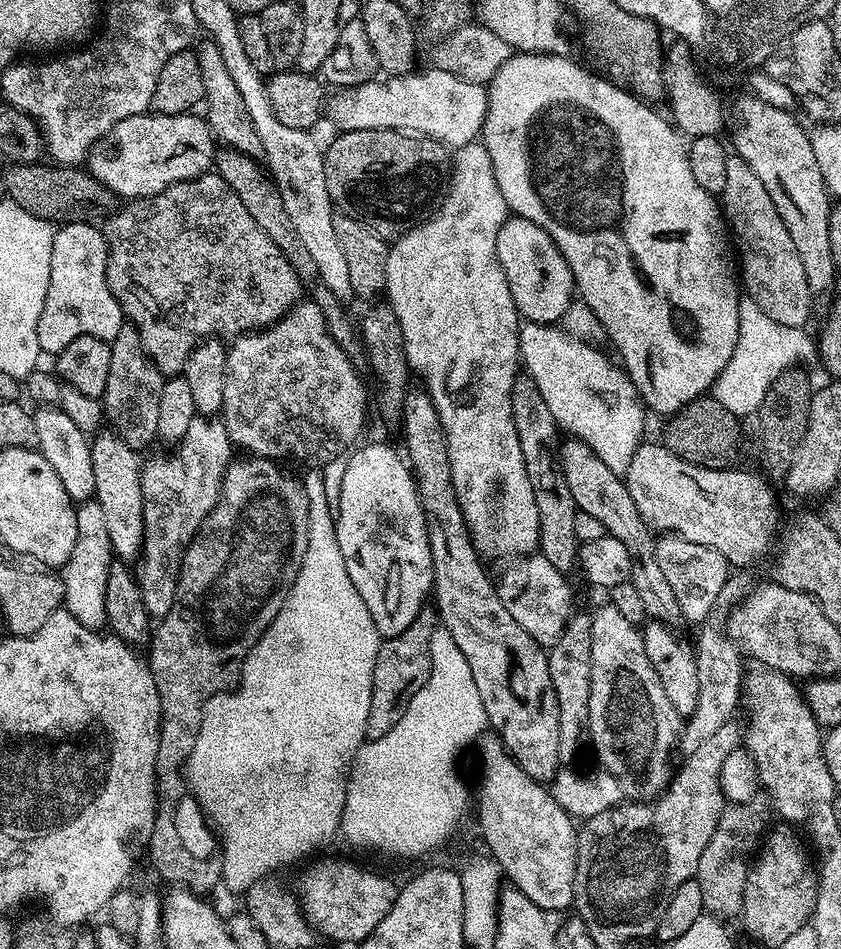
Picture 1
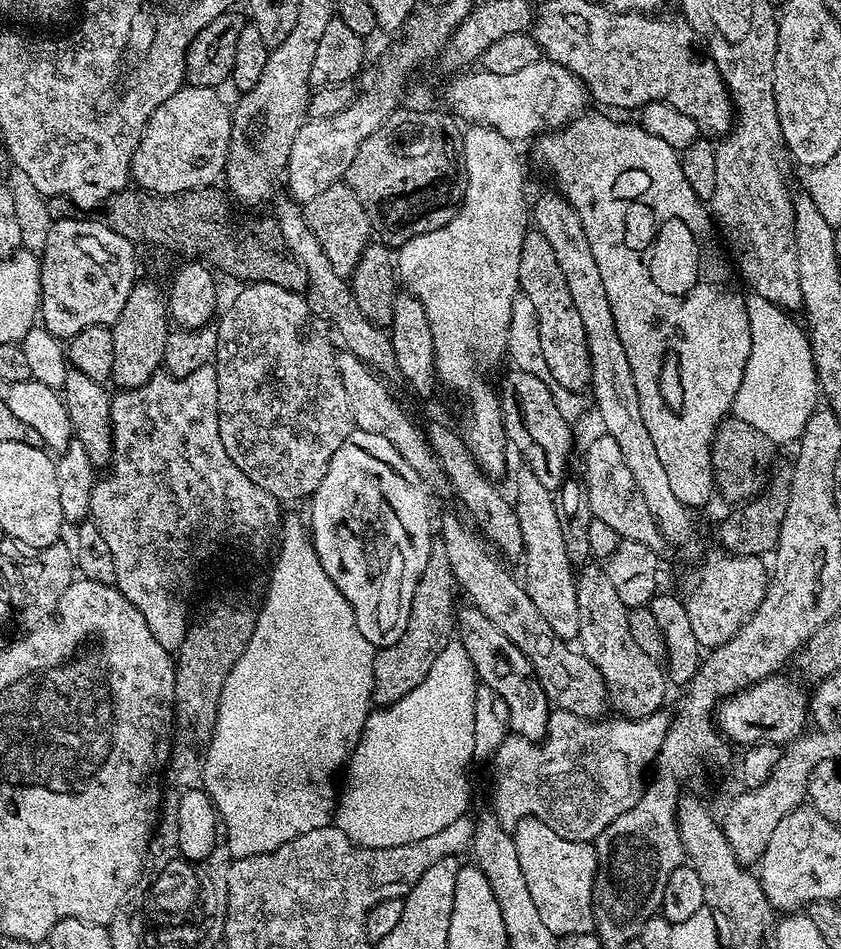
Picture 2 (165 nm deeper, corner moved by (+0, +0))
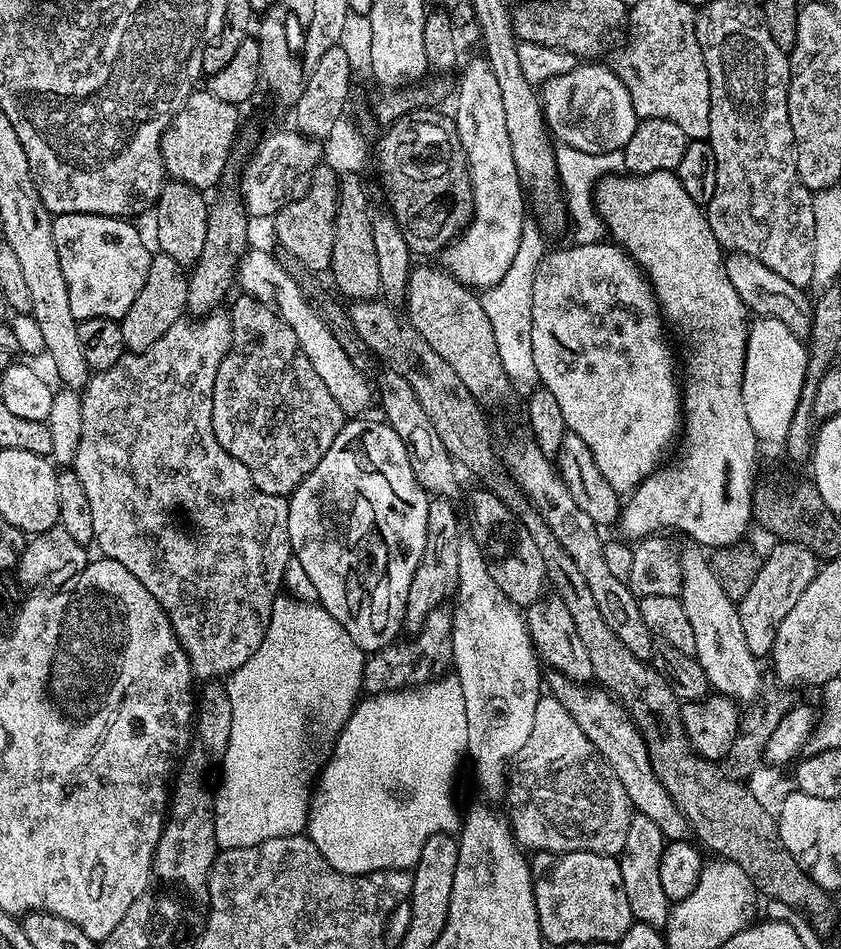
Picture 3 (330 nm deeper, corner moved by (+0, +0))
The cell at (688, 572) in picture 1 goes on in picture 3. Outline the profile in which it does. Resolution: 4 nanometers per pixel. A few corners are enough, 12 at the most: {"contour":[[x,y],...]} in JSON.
{"contour":[[776,542],[738,602],[746,646],[771,653],[818,571],[801,544]]}

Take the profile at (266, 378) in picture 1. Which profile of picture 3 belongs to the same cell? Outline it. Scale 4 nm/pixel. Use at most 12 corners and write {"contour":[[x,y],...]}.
{"contour":[[240,294],[214,438],[288,498],[344,429],[294,330]]}

